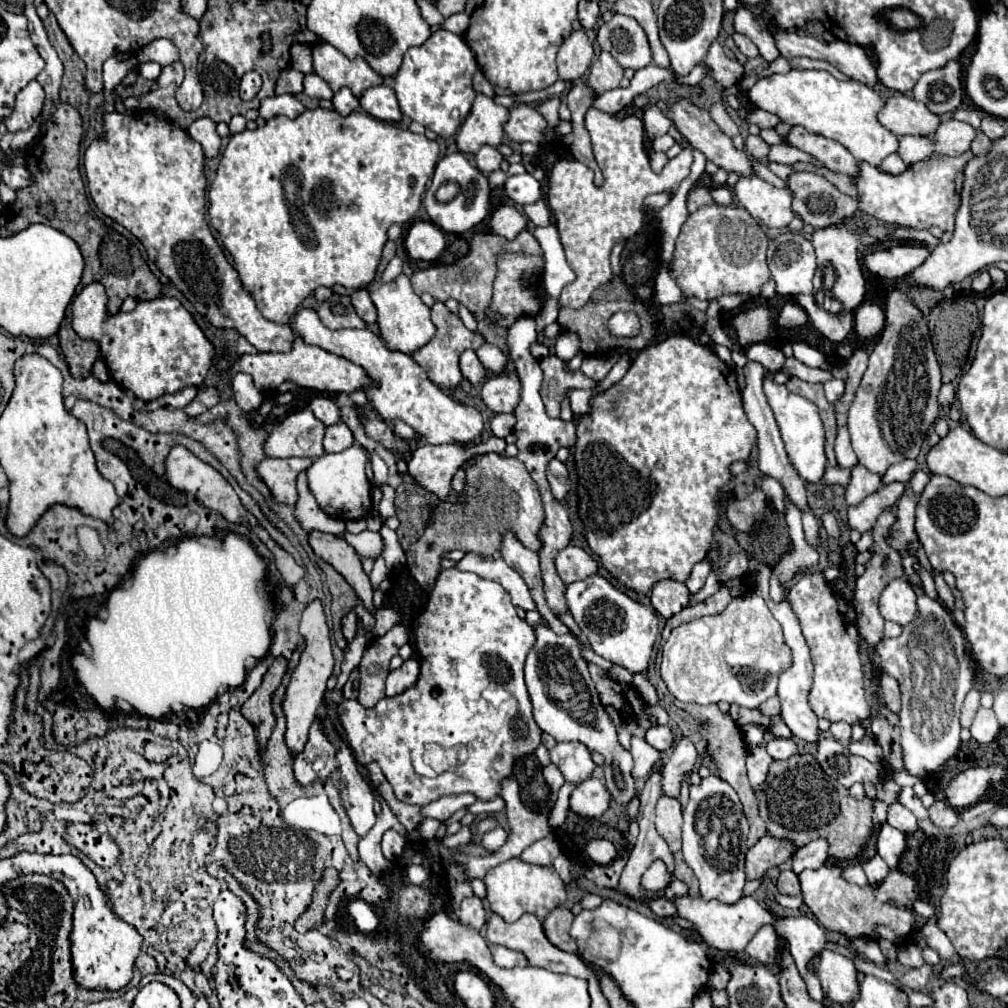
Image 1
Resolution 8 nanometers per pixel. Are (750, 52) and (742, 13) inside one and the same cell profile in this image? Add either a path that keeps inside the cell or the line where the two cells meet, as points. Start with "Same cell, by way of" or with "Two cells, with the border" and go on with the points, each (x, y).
Two cells, with the border (735, 33), (743, 34), (743, 36), (752, 40), (753, 44), (759, 49), (760, 55)

